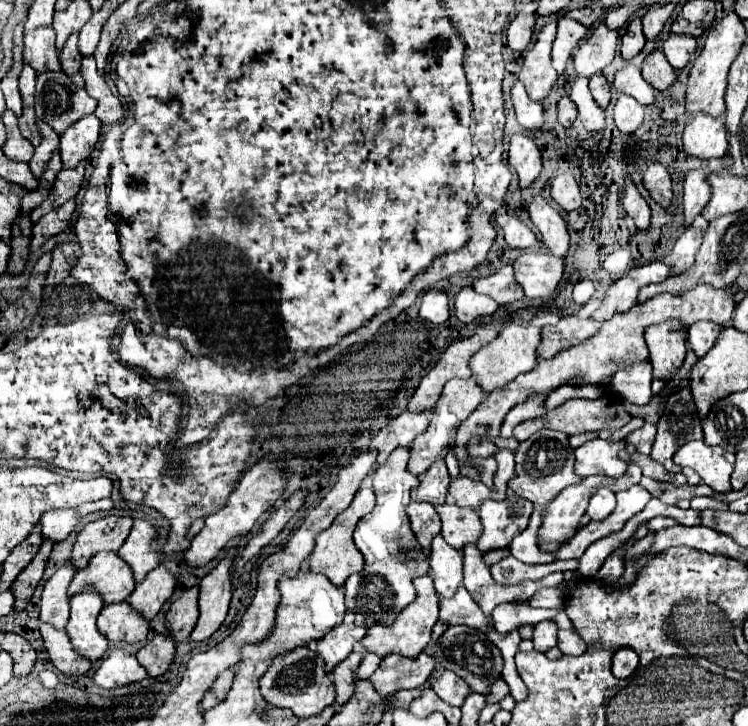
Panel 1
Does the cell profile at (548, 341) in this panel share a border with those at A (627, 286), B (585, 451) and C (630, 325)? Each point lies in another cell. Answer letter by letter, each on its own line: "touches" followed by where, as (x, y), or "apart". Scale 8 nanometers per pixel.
A: touches (597, 320)
B: apart
C: touches (572, 345)

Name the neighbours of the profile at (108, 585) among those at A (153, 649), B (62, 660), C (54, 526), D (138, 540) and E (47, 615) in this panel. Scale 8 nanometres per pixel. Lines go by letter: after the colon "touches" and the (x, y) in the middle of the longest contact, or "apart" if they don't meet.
A: apart
B: apart
C: apart
D: touches (127, 565)
E: touches (69, 585)

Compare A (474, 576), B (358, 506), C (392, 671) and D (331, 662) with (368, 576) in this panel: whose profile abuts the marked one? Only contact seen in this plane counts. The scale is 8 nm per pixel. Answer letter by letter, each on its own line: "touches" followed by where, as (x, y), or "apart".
A: apart
B: touches (353, 538)
C: apart
D: touches (354, 620)

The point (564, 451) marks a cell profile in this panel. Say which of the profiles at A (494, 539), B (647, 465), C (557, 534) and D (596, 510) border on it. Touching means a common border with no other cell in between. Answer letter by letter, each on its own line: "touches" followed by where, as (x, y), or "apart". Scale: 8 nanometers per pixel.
A: touches (524, 498)
B: apart
C: touches (561, 491)
D: apart

